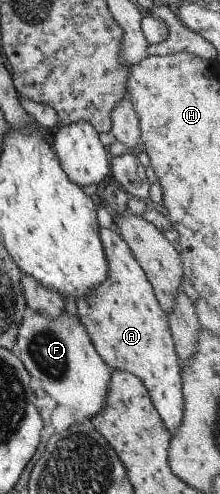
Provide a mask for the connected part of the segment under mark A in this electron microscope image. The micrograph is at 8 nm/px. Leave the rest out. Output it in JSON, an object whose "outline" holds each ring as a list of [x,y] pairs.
{"outline":[[[98,227],[98,236],[106,257],[108,274],[106,280],[98,283],[98,286],[90,291],[90,294],[79,296],[74,301],[78,319],[86,329],[95,351],[111,370],[128,371],[143,382],[155,411],[157,411],[166,430],[171,435],[181,421],[183,402],[180,382],[181,365],[176,356],[168,328],[167,313],[161,309],[159,302],[155,299],[151,284],[147,281],[143,270],[133,259],[127,244],[116,230],[113,227]]]}

